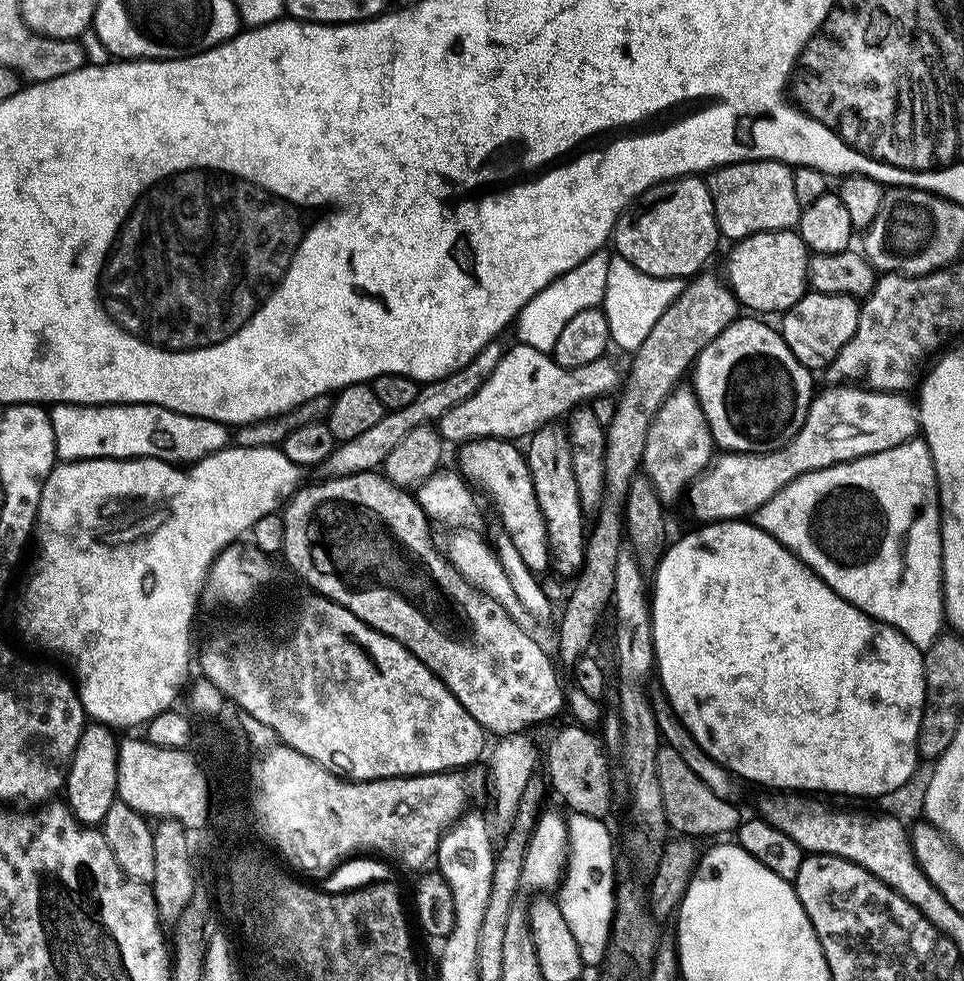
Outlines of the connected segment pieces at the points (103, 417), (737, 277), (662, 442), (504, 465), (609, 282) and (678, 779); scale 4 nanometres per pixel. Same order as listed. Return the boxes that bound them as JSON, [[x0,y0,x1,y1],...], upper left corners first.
[[50,404,229,466],[726,230,810,314],[642,387,714,502],[459,438,549,574],[602,254,681,354],[656,746,742,838]]

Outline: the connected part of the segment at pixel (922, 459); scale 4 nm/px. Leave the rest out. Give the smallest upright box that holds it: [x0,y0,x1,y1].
[754,438,946,650]

